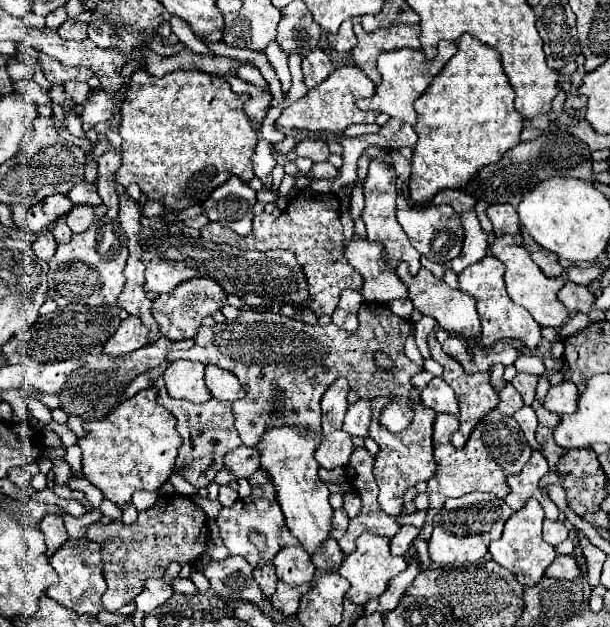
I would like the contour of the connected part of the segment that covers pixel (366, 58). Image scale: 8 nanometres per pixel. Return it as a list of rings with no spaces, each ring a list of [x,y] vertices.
[[[355,23],[353,29],[357,35],[357,45],[351,51],[353,61],[367,73],[367,77],[371,77],[375,85],[381,83],[381,75],[377,71],[379,53],[401,49],[403,45],[419,49],[419,25],[393,25],[367,33],[361,23]]]

